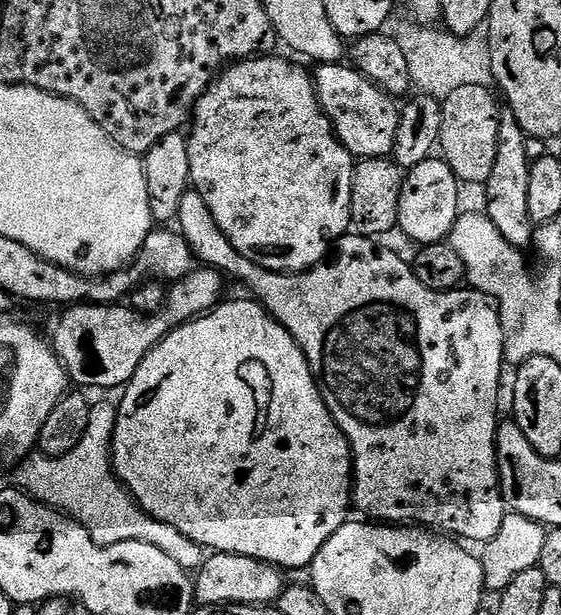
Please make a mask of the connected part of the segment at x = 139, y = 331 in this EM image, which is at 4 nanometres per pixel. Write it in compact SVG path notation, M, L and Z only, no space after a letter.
M200 266L186 278L175 281L167 289L163 308L152 315L141 315L131 307L114 304L89 304L68 306L52 328L52 351L60 359L60 365L73 385L81 389L123 389L134 378L138 366L153 346L167 336L172 329L186 324L197 316L211 312L221 303L226 280L216 269Z

